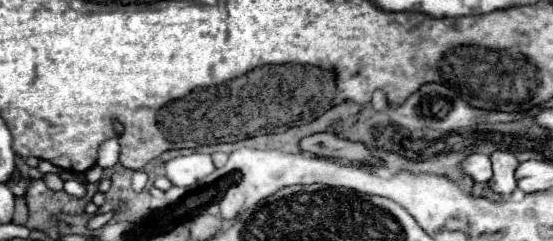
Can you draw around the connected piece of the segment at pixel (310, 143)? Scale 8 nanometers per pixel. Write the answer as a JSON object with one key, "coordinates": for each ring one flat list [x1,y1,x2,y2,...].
{"coordinates":[[327,132,303,138,301,148,315,156,327,156,327,158,349,160,349,162,367,162,367,158,371,156,363,144,339,140,335,134,327,134]]}

